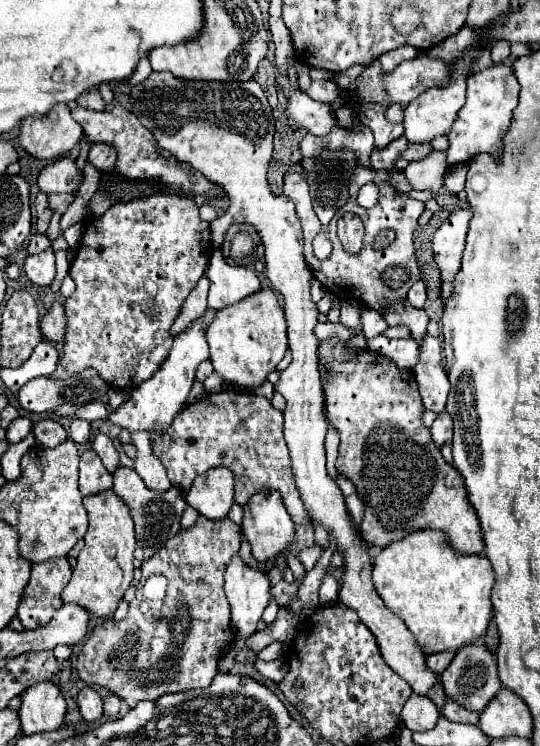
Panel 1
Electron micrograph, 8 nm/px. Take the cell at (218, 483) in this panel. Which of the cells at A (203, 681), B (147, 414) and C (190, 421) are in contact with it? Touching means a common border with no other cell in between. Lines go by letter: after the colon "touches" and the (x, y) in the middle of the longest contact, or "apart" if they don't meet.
A: touches (211, 519)
B: apart
C: touches (215, 467)

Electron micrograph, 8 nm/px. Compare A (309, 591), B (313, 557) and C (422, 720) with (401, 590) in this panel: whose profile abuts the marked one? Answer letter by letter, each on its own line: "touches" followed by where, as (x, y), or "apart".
A: apart
B: apart
C: apart

